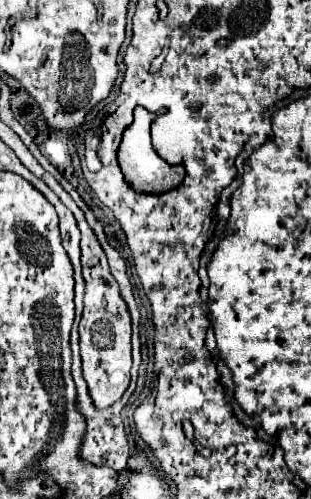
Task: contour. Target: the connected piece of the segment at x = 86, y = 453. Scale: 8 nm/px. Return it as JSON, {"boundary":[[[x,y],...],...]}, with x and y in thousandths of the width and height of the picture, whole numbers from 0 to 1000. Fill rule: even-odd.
{"boundary":[[[241,691],[241,711],[235,715],[235,727],[228,727],[228,752],[235,752],[235,764],[241,764],[241,780],[248,780],[248,800],[241,800],[241,812],[254,820],[254,828],[273,836],[273,880],[267,880],[267,892],[254,900],[254,912],[260,920],[273,920],[280,928],[299,928],[299,932],[331,932],[331,936],[357,936],[370,944],[389,944],[408,936],[408,916],[415,916],[415,884],[402,876],[402,856],[395,856],[395,840],[389,840],[389,820],[408,812],[408,800],[421,796],[428,780],[415,780],[395,800],[383,800],[370,812],[357,812],[350,820],[305,820],[293,800],[286,800],[286,784],[280,784],[280,772],[267,764],[267,752],[260,752],[260,715],[254,715],[254,691]]]}

